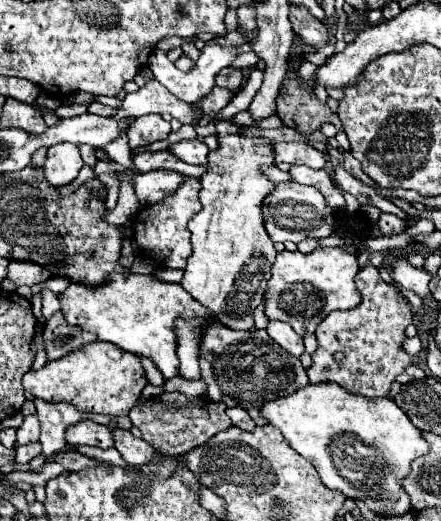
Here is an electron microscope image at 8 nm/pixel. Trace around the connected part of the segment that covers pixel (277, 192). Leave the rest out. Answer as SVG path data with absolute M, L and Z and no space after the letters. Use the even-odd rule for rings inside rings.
M296 181L276 183L276 189L268 195L268 201L264 203L264 221L268 235L280 243L300 243L306 237L324 239L336 229L336 213L326 205L322 193L314 187L300 185Z

